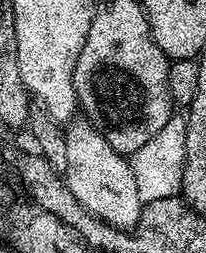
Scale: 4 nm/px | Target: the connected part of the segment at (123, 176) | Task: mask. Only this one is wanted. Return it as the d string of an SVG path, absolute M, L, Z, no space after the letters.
M85 116L75 117L64 133L68 144L68 168L64 177L68 188L72 188L72 196L92 216L121 230L132 230L140 220L144 203L140 192L136 192L136 176L132 176L127 155L118 154Z

